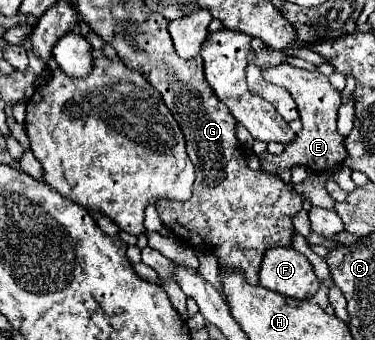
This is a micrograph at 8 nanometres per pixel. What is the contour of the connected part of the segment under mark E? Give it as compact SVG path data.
M286 63L264 69L264 79L276 85L282 85L290 91L292 99L298 105L298 113L302 119L302 131L298 133L296 141L286 145L282 155L260 155L260 161L268 173L278 173L278 169L292 169L296 165L308 167L310 171L332 171L336 165L340 165L346 159L346 147L344 139L336 129L338 119L338 107L340 107L340 93L330 85L328 77L318 71L304 71L298 67L290 67Z

